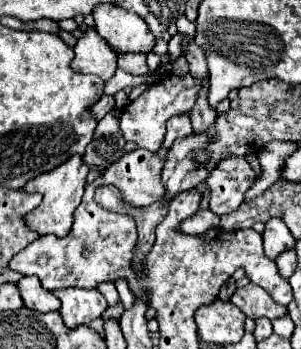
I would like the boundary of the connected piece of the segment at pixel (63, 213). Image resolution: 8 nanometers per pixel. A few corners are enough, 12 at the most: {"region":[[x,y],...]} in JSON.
{"region":[[75,154],[33,178],[43,202],[25,218],[43,234],[67,236],[89,166]]}

